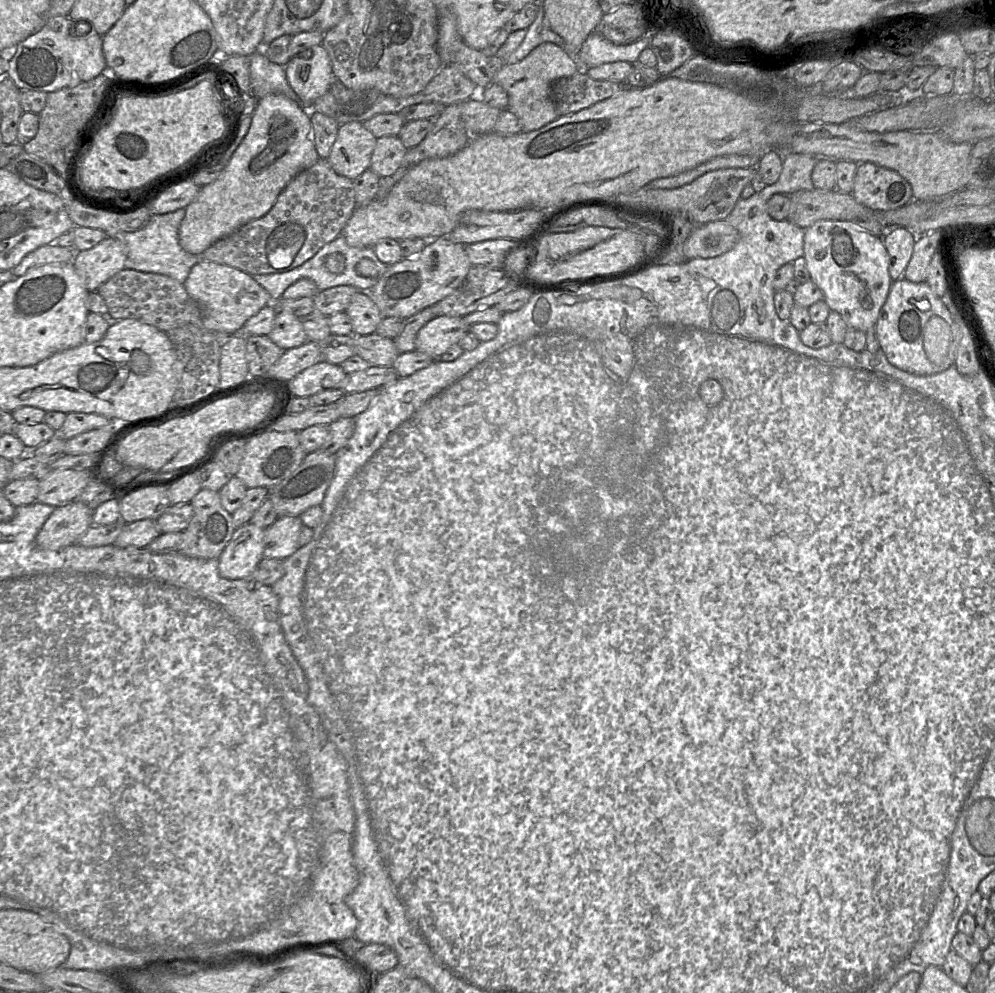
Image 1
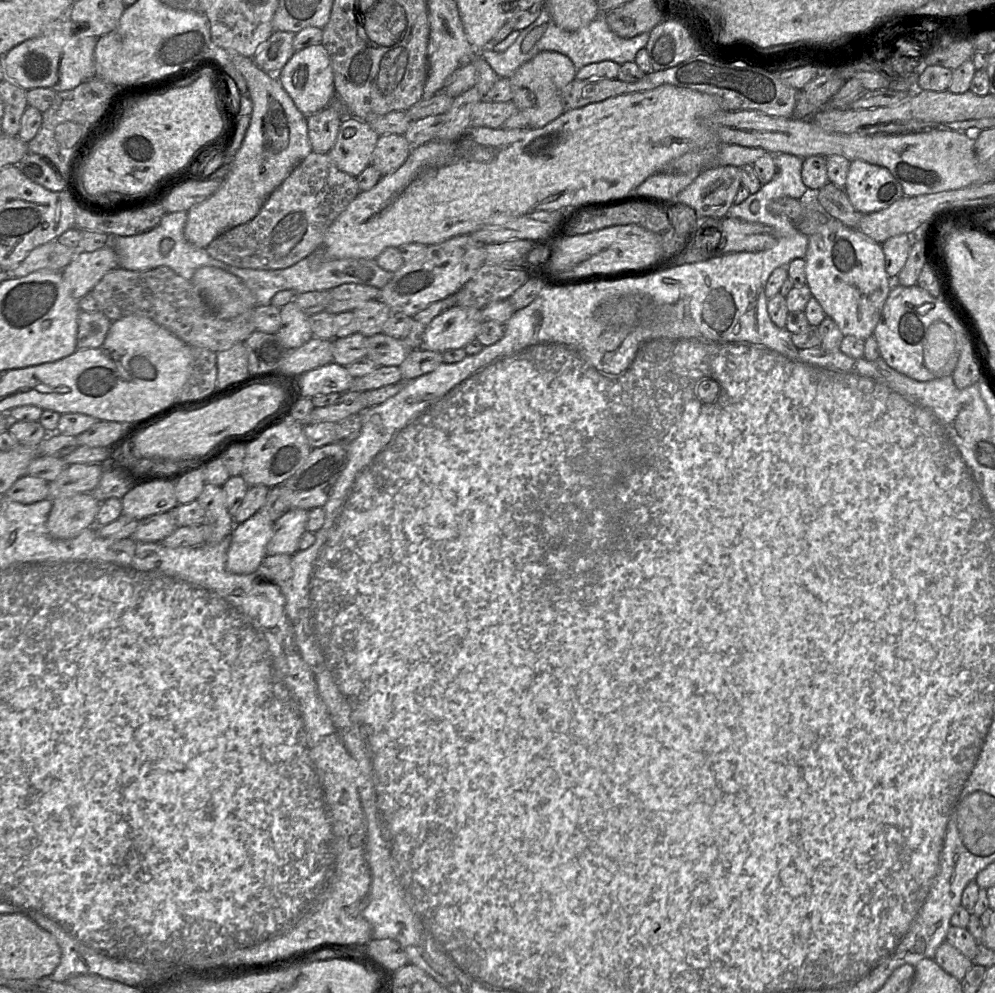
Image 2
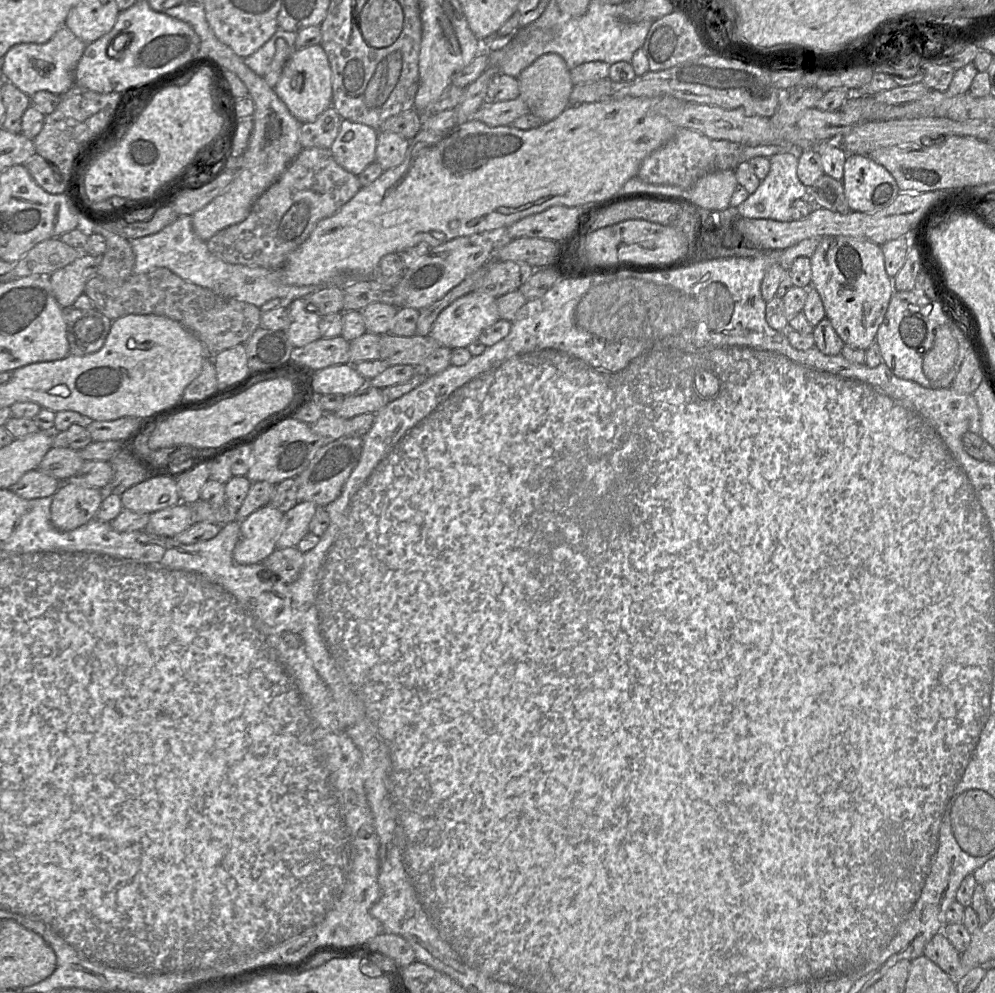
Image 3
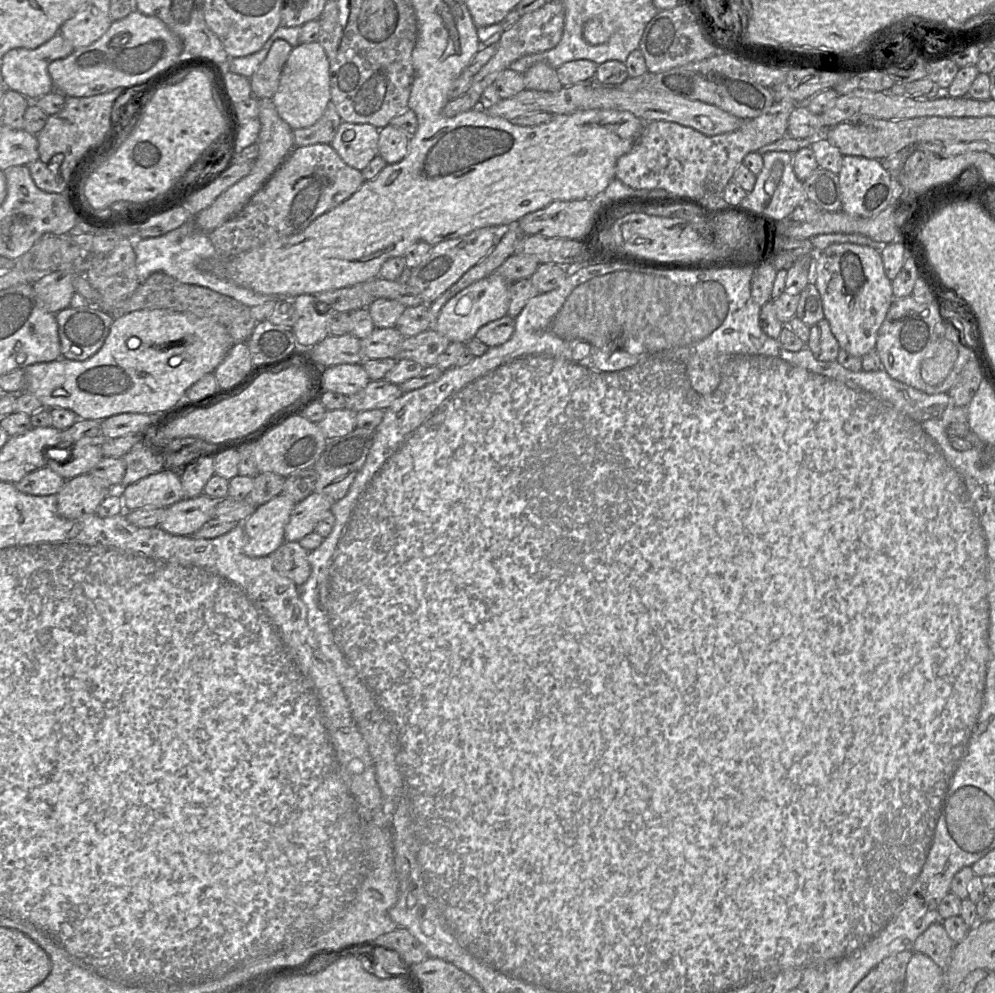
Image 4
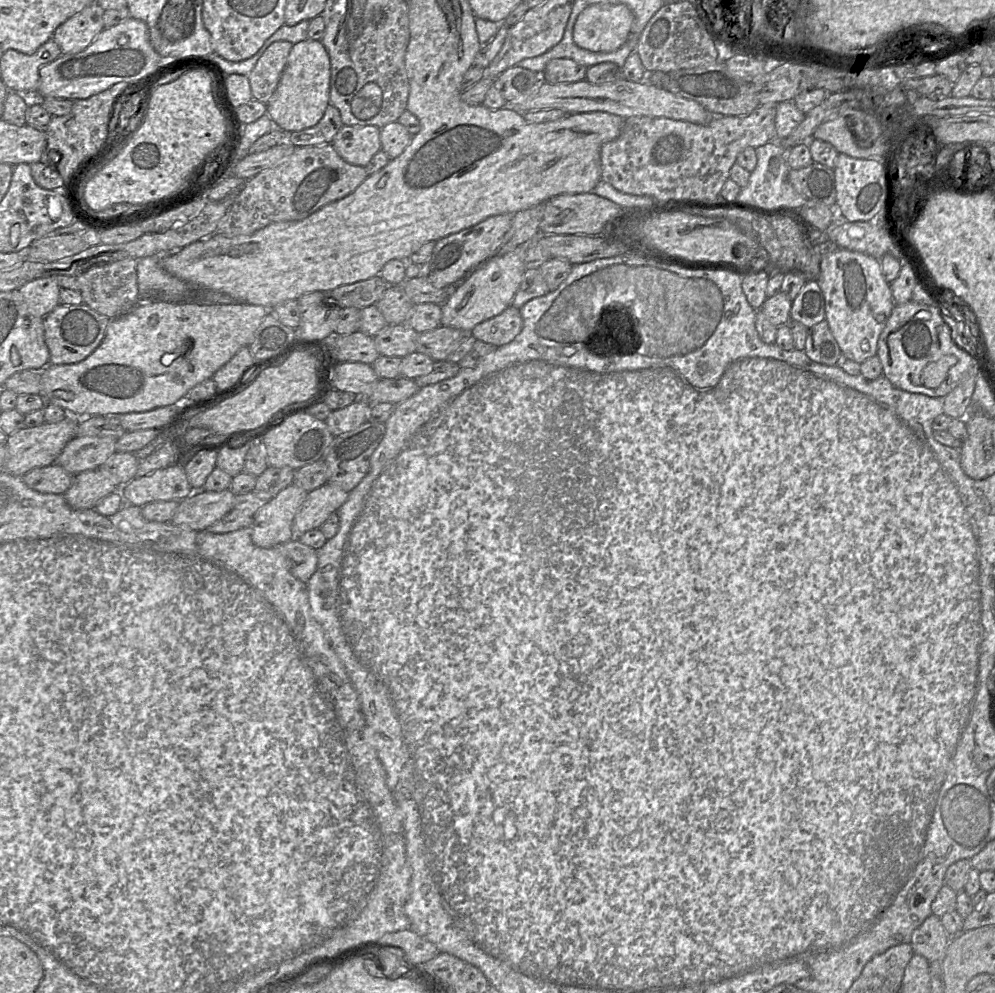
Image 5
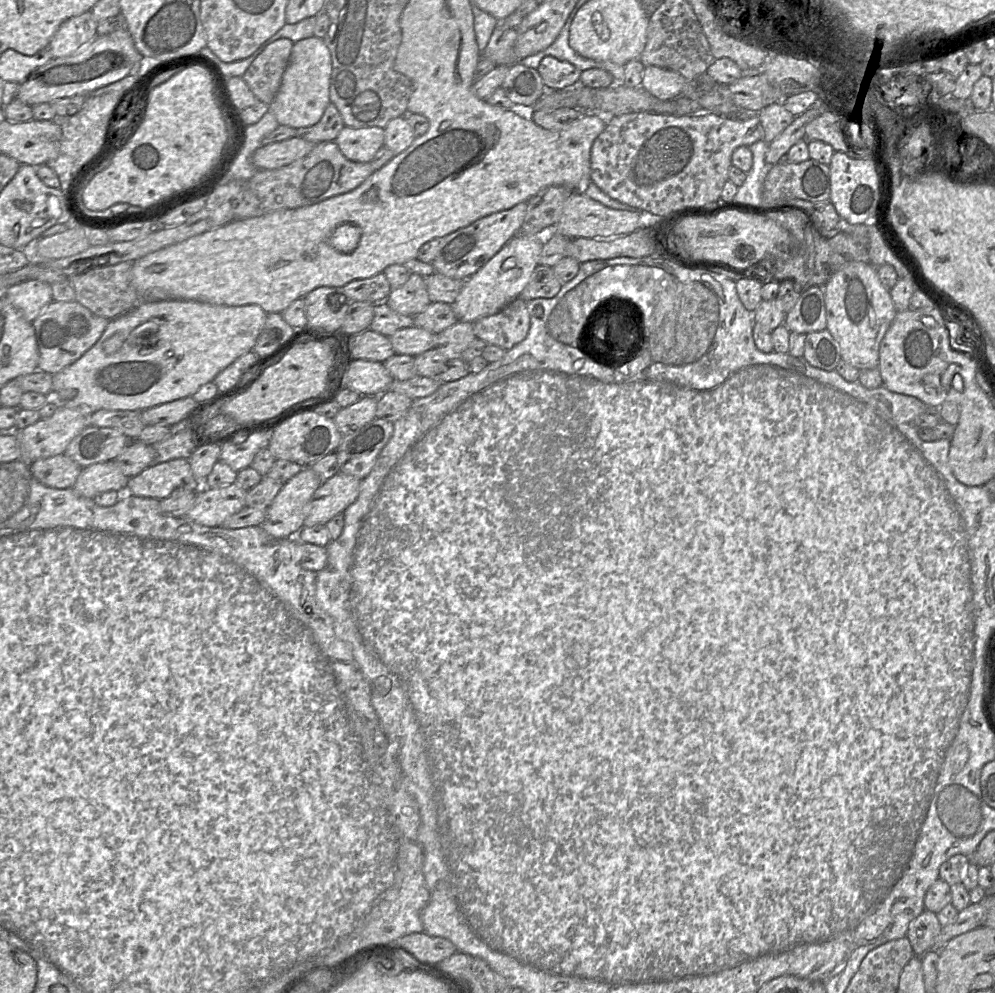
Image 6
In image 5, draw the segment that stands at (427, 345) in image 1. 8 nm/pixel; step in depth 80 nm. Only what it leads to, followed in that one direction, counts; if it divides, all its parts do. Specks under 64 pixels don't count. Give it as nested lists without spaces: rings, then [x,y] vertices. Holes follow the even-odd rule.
[[[521,245],[502,256],[492,256],[470,271],[442,304],[441,325],[471,332],[479,323],[501,314],[510,307],[527,271],[524,263],[527,248],[528,245]]]

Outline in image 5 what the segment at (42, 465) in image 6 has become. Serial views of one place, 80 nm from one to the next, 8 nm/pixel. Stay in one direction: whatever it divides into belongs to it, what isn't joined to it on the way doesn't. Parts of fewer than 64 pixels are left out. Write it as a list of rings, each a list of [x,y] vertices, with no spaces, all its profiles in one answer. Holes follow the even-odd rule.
[[[52,463],[34,468],[21,478],[33,490],[41,493],[64,494],[72,484],[74,475],[62,466]]]

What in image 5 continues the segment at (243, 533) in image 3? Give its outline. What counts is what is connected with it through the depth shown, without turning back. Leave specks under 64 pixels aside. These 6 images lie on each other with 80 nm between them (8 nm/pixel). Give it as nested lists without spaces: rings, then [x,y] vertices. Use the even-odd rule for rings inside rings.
[[[292,483],[263,505],[253,516],[253,543],[272,548],[293,539],[293,521],[308,493]]]

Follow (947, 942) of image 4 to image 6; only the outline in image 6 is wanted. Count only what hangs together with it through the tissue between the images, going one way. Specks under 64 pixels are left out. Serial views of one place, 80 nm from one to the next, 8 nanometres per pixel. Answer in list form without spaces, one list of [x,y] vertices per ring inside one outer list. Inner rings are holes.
[[[925,909],[908,926],[907,937],[916,956],[922,956],[933,949],[935,939],[940,934],[942,926],[936,913]]]

